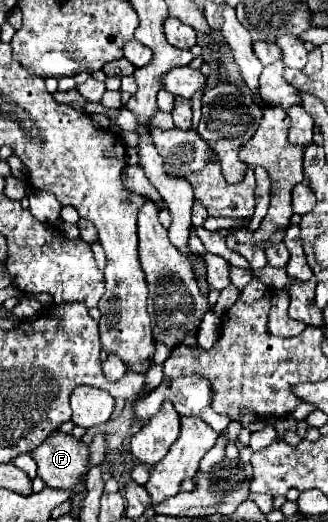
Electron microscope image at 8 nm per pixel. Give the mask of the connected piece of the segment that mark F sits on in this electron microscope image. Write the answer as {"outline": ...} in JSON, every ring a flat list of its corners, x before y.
{"outline":[[56,430,40,448,32,450,32,458,36,460,38,476,46,486,72,490,86,472,88,448,72,434]]}

